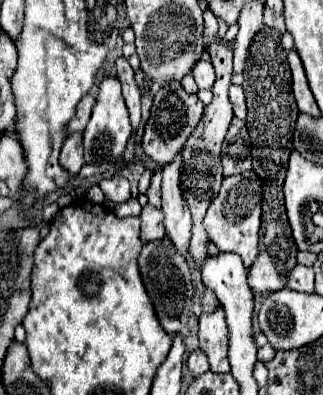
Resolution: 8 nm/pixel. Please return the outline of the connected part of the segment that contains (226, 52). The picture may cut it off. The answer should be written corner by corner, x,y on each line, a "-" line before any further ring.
215,42
209,48
209,56
211,56
211,62
213,62
215,72
217,72
217,78
215,78
215,84
213,84
213,90
211,90
213,100
211,100
211,104
205,106
201,120
197,122
197,126
193,128
193,134
189,134
189,138
187,138
187,142
181,150
181,154
185,158
185,166
183,166
183,174
181,174
181,188
183,188
185,200
189,204
191,216
193,216
193,238
191,238
189,254
193,256
197,268
201,268
201,262
205,262
205,258
209,258
209,254
207,254
209,238
207,238
205,228
203,228
203,218
205,218
205,212
207,212
207,204
219,194
219,186
223,182
221,144
225,140
227,128
229,128
231,118
233,118
231,102
229,102
229,96
227,96
227,90
231,86
231,72
233,72
233,50
225,42

